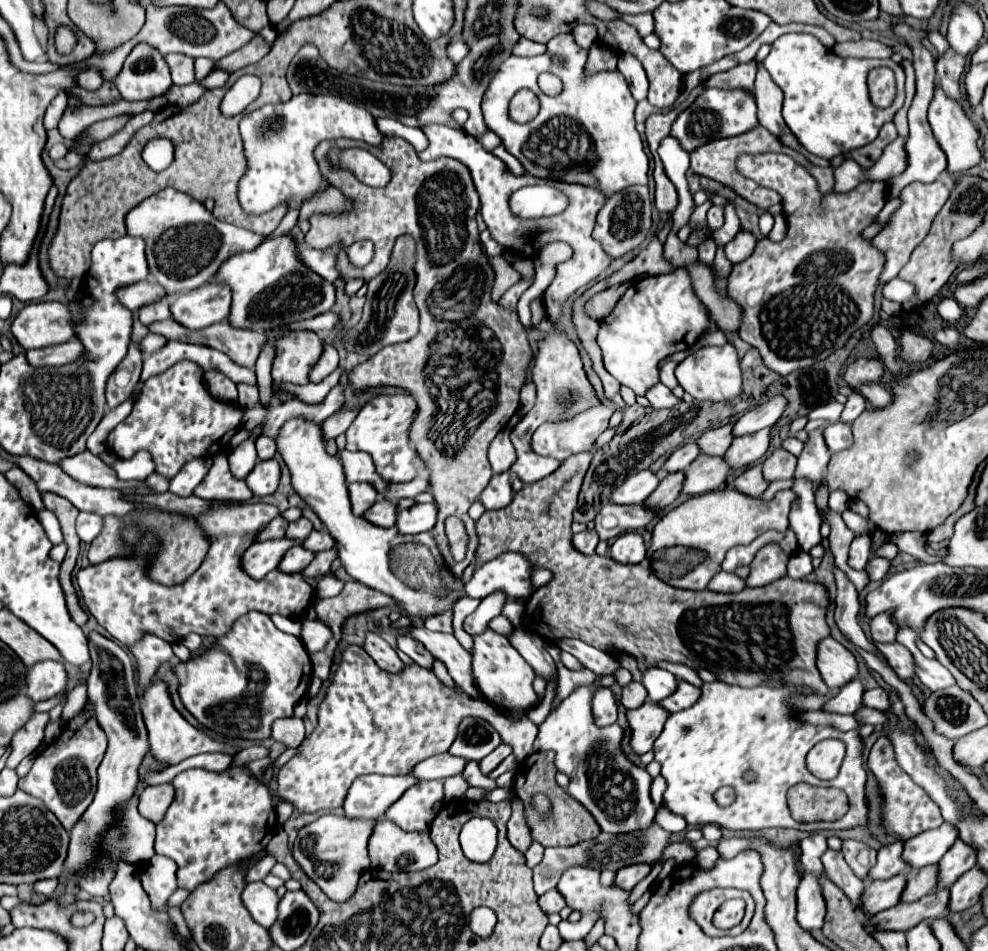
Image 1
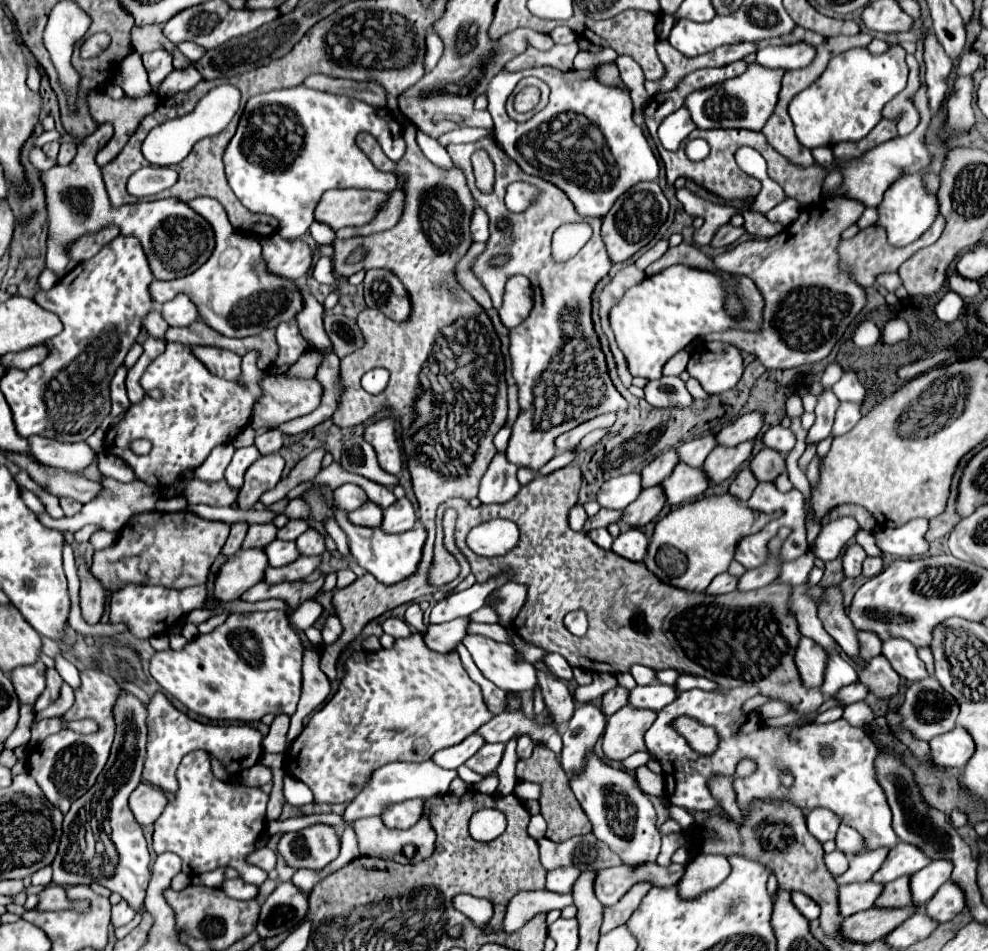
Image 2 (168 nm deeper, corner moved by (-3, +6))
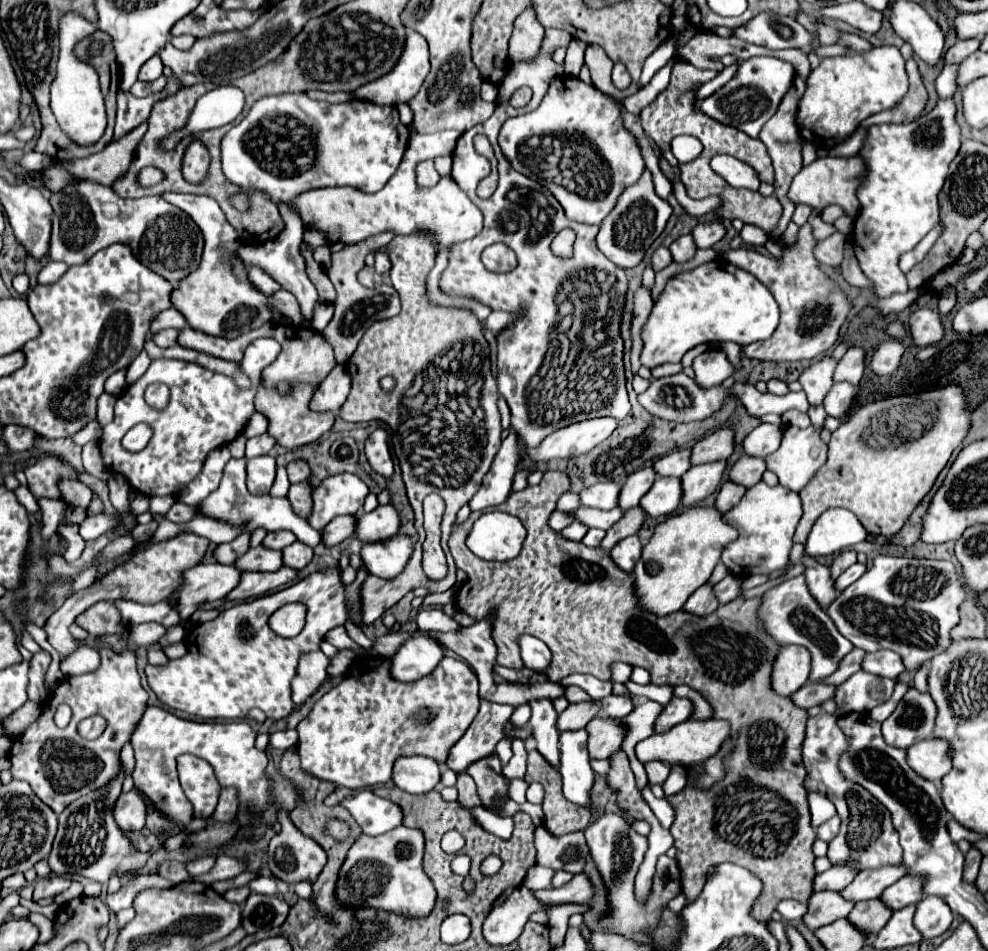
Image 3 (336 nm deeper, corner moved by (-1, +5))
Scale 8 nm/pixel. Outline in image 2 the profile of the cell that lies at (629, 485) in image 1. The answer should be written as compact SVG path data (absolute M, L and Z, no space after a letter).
M627 473L605 481L605 485L601 485L597 493L597 501L601 507L625 509L639 497L639 493L641 493L641 475Z

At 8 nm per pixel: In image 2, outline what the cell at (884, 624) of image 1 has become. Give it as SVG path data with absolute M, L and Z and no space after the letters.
M859 631L859 643L861 643L861 661L871 661L875 655L881 653L881 639L875 635L875 633L865 633L865 631Z

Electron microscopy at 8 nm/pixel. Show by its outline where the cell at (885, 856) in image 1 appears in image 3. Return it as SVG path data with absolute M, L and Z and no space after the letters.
M847 864L845 866L833 866L827 872L817 874L813 878L813 892L821 892L821 890L839 892L839 890L843 890L855 878L855 872L857 870L853 870Z

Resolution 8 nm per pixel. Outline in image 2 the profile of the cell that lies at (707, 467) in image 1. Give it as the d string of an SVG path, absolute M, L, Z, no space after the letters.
M677 465L677 469L663 481L667 503L683 503L699 497L709 487L709 477L703 469L689 469L689 465Z

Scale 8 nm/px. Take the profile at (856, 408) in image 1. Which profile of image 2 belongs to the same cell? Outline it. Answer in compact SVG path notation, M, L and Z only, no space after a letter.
M845 371L843 377L833 385L833 393L841 401L853 401L853 403L863 403L865 399L865 387L859 383L857 375L851 371Z

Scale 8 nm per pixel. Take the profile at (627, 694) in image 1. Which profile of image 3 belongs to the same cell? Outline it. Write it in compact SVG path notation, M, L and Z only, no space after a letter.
M579 702L579 704L569 704L557 718L557 728L559 732L565 730L579 730L585 728L587 722L591 722L599 714L599 702Z

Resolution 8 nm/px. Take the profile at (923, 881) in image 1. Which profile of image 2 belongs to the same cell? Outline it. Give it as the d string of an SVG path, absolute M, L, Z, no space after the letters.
M899 877L897 881L891 881L885 885L885 891L875 903L877 907L905 907L911 905L911 895L909 895L909 877Z

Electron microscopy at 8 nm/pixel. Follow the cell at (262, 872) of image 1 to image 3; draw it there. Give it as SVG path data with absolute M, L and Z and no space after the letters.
M204 857L191 861L187 861L185 866L188 873L192 876L198 876L199 874L204 874L209 872L215 864L215 859L213 857Z

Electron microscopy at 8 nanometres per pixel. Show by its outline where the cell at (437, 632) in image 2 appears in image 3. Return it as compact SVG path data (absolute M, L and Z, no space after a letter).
M429 636L409 638L391 656L391 678L397 682L415 682L435 670L443 658L443 646Z

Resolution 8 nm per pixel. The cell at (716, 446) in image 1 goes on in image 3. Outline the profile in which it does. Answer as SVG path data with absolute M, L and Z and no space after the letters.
M683 448L683 450L675 450L659 460L655 460L653 464L653 470L655 474L659 476L675 476L675 478L681 478L689 468L689 448Z

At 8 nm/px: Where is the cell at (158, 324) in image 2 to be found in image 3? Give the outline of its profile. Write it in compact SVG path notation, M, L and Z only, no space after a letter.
M169 328L169 330L161 330L159 334L155 334L153 336L153 342L157 346L161 346L161 348L169 348L169 346L175 346L177 344L177 336L179 336L179 330Z

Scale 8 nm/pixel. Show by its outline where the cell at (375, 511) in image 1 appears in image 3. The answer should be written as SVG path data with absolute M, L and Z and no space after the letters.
M339 516L331 524L327 524L321 532L321 542L331 548L349 538L355 530L355 516Z

